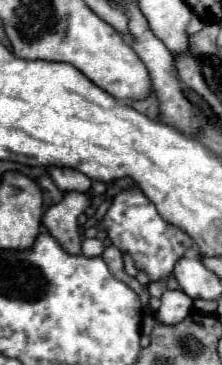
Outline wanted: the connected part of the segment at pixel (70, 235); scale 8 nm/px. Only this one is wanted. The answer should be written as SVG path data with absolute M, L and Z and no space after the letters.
M66 193L64 199L50 209L46 209L42 223L48 233L60 243L60 247L70 255L82 253L82 239L78 233L78 215L90 207L90 197L86 193Z

